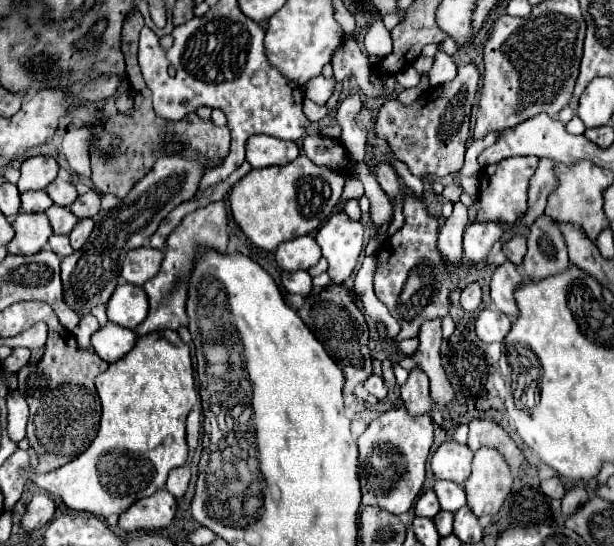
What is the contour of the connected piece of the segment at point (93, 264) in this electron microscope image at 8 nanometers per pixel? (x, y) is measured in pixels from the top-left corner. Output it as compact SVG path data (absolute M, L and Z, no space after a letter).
M161 157L153 169L141 179L131 193L119 201L111 211L101 211L93 221L95 229L89 235L87 243L67 255L61 263L61 281L65 291L65 301L83 315L91 311L93 305L107 303L111 293L117 287L117 277L121 273L121 263L127 251L143 247L147 237L155 233L163 217L175 209L179 203L191 199L199 187L199 181L205 173L205 163L193 163L181 157Z

